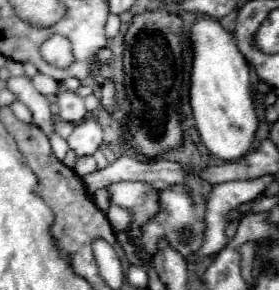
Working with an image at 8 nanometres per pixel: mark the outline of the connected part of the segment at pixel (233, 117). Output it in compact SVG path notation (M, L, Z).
M199 16L191 24L187 40L193 52L189 102L197 130L211 154L227 162L235 162L249 152L255 130L259 126L249 88L249 64L239 52L233 36L209 16Z

